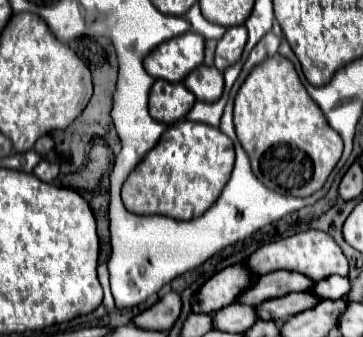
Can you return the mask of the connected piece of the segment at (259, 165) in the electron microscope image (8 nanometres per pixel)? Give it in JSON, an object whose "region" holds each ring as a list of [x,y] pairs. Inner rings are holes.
{"region":[[[271,56],[251,70],[235,98],[235,130],[241,146],[245,148],[253,174],[273,192],[287,196],[311,196],[321,190],[333,172],[343,152],[343,140],[327,124],[321,108],[311,100],[305,86],[299,80],[295,66],[283,56]]]}

